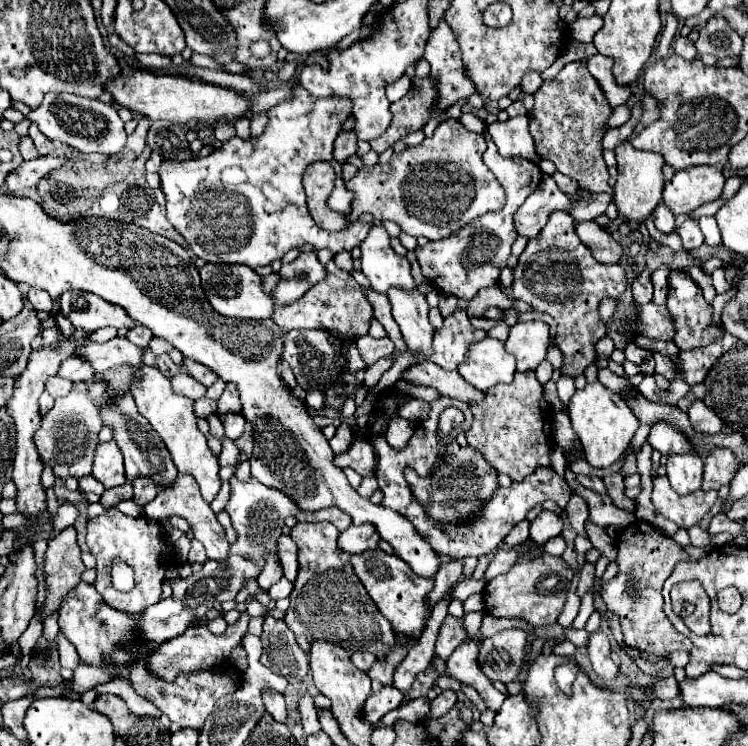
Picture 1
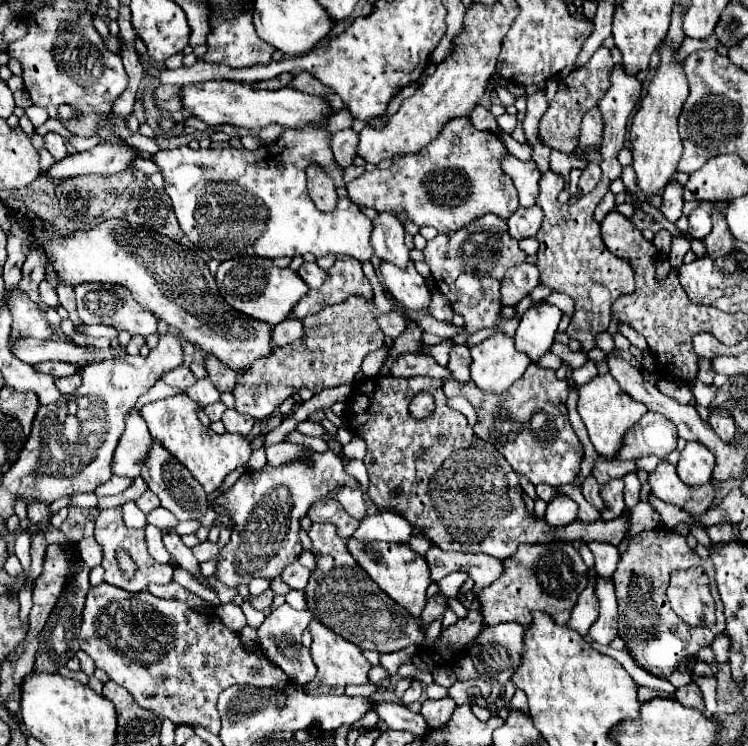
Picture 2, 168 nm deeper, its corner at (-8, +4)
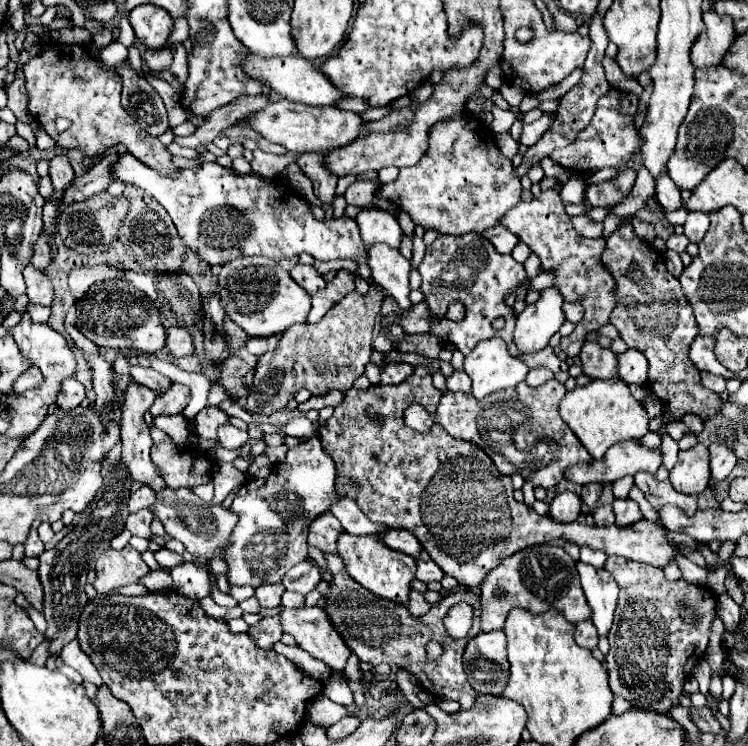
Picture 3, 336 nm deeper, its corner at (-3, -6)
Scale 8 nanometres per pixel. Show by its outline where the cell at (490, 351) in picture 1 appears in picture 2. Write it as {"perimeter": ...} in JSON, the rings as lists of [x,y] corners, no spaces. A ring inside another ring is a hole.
{"perimeter":[[[497,333],[471,347],[471,381],[483,389],[501,393],[509,389],[531,363],[529,357],[515,349],[513,337]]]}

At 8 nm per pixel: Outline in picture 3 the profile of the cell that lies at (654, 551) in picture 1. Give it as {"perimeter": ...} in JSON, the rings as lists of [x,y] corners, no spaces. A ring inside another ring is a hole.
{"perimeter":[[[616,555],[608,557],[606,569],[616,575],[618,585],[620,585],[620,599],[614,613],[612,629],[608,633],[610,651],[606,655],[606,669],[610,675],[610,689],[614,695],[620,695],[626,701],[630,701],[632,707],[636,709],[668,715],[670,707],[678,705],[684,681],[686,677],[690,677],[692,667],[696,667],[706,653],[708,637],[710,637],[710,623],[716,617],[716,599],[714,595],[708,595],[704,587],[690,585],[682,579],[668,581],[660,569],[630,561],[624,557],[616,557]],[[680,607],[690,607],[696,613],[696,623],[686,623],[680,617]]]}

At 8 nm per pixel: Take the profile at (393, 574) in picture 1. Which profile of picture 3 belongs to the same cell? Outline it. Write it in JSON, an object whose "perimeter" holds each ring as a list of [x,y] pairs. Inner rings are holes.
{"perimeter":[[[344,531],[338,537],[338,553],[346,563],[348,575],[356,579],[362,587],[372,591],[374,595],[398,601],[408,605],[408,591],[410,591],[410,581],[414,579],[416,573],[416,559],[412,559],[406,553],[390,549],[378,533],[374,535],[350,535]]]}

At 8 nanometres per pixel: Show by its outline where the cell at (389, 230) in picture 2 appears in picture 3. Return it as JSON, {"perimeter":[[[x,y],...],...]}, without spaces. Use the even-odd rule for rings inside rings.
{"perimeter":[[[378,207],[360,209],[356,223],[360,227],[360,235],[366,247],[370,247],[372,243],[386,243],[390,247],[400,245],[402,229],[396,215],[392,215],[390,211]]]}

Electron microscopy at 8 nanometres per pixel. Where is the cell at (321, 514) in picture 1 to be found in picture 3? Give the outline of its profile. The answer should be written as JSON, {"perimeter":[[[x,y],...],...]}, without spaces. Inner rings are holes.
{"perimeter":[[[332,513],[320,515],[320,519],[312,521],[308,531],[308,543],[322,553],[336,553],[336,539],[342,533],[340,521]]]}

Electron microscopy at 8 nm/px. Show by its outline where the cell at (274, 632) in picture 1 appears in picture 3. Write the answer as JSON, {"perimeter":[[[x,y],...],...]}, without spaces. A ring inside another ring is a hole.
{"perimeter":[[[278,615],[274,617],[264,617],[260,619],[256,625],[250,625],[248,629],[248,635],[252,637],[252,641],[262,647],[262,649],[270,649],[272,643],[280,641],[282,637],[282,627],[280,627],[280,621],[278,621]]]}

